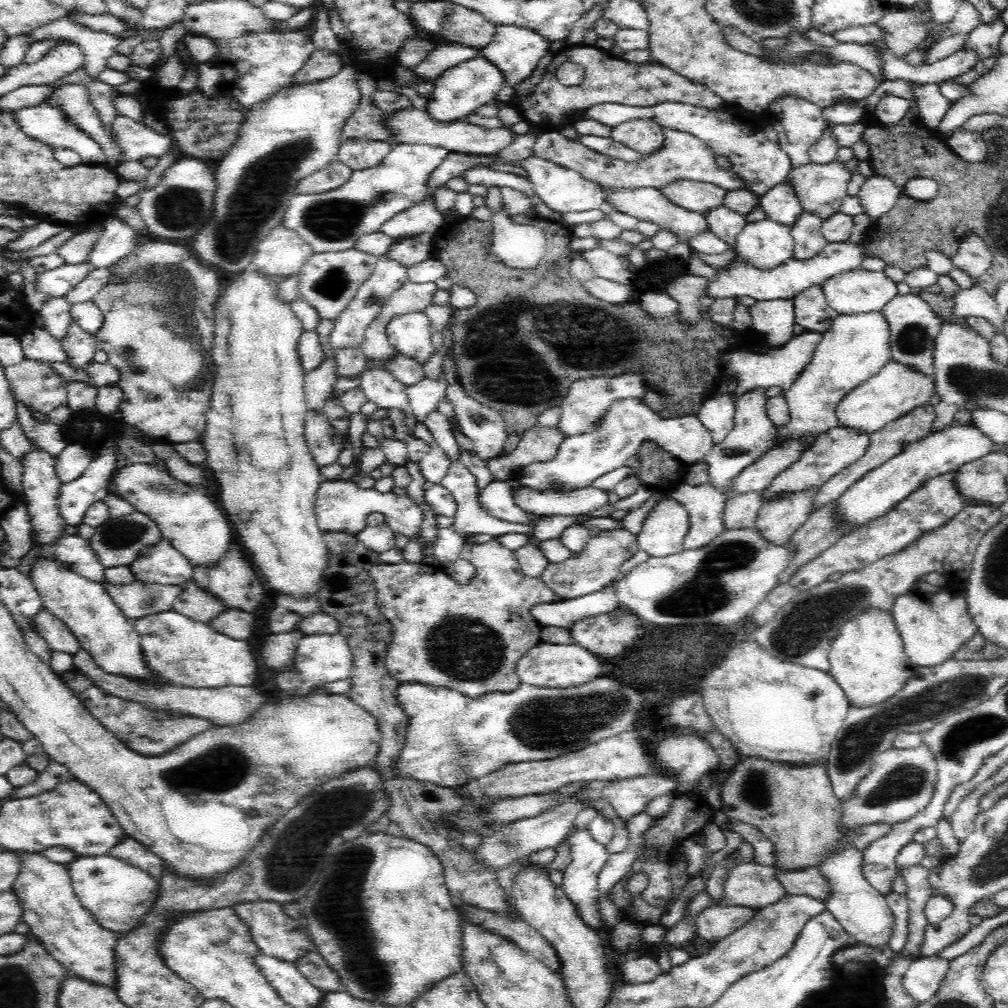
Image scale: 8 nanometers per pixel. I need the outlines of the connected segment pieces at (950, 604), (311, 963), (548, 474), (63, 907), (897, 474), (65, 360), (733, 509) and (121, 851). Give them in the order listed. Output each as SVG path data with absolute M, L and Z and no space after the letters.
M962 572L960 576L956 576L956 574L943 574L945 581L942 585L943 589L940 592L931 594L918 591L914 588L906 596L900 596L896 600L892 617L899 630L908 660L915 667L934 668L934 666L944 664L946 660L956 658L955 654L958 652L958 648L962 648L976 634L977 626L973 623L972 617L969 615L967 602L964 597L970 574L971 572L968 572L968 574Z
M315 950L304 957L296 967L316 988L325 993L342 991L343 986L339 976L328 967L328 964Z
M644 395L616 397L590 428L564 440L558 456L552 462L522 467L519 485L530 486L542 492L548 490L554 479L558 479L575 488L588 487L595 478L626 465L629 459L648 444L658 446L672 458L689 466L705 462L715 442L696 414L686 419L664 419L648 406Z
M22 852L20 855L26 859L26 868L12 889L18 892L26 905L23 922L30 926L32 937L72 976L93 986L105 986L117 992L120 986L116 955L118 935L104 930L81 906L67 867L48 860L41 853Z
M954 424L942 434L926 436L914 444L908 444L902 454L894 456L886 464L877 466L872 472L865 474L864 478L846 490L835 502L832 514L835 528L839 532L837 536L842 538L848 534L854 534L866 524L884 518L931 479L954 472L959 466L986 456L990 453L992 446L995 445L977 432L971 424L970 426L955 426Z
M36 326L26 330L26 333L20 338L26 359L72 365L72 355L64 349L63 341L51 336L45 328Z
M758 492L738 496L738 498L727 498L723 516L725 530L732 532L732 530L754 528L761 508Z
M125 837L115 844L108 852L108 856L123 860L124 862L148 869L159 878L163 875L164 866L153 854L145 850L144 846L133 838Z

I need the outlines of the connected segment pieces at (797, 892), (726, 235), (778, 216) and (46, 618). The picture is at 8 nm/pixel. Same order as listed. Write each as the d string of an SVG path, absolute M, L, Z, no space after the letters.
M813 868L802 872L778 870L778 879L784 883L788 894L792 896L809 896L818 902L826 903L834 894L830 877Z
M724 205L705 218L708 229L726 245L726 248L736 250L738 236L747 226L746 218L728 210Z
M785 182L766 190L766 194L760 197L766 219L772 223L784 224L784 227L792 228L805 214L800 201Z
M48 610L40 612L33 620L37 635L45 639L53 651L73 655L81 649L80 641L70 627Z

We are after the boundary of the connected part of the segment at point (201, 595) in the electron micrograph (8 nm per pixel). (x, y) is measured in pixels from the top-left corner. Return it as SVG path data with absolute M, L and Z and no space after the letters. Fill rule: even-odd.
M193 581L188 582L182 596L173 604L172 610L195 621L210 622L225 607Z

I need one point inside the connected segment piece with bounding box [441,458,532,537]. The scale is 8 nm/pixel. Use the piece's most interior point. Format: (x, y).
(471, 519)

